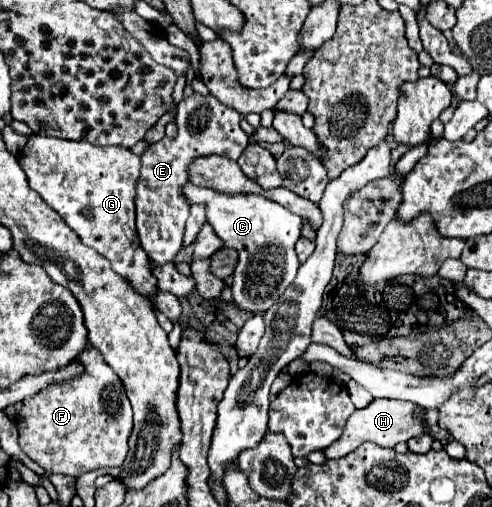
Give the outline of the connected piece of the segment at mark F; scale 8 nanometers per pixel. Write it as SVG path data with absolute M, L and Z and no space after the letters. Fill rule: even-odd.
M86 347L76 361L84 365L82 375L70 381L50 383L46 389L28 397L16 419L20 449L46 471L72 477L100 467L122 465L132 431L130 401L122 381L102 359L102 353Z

